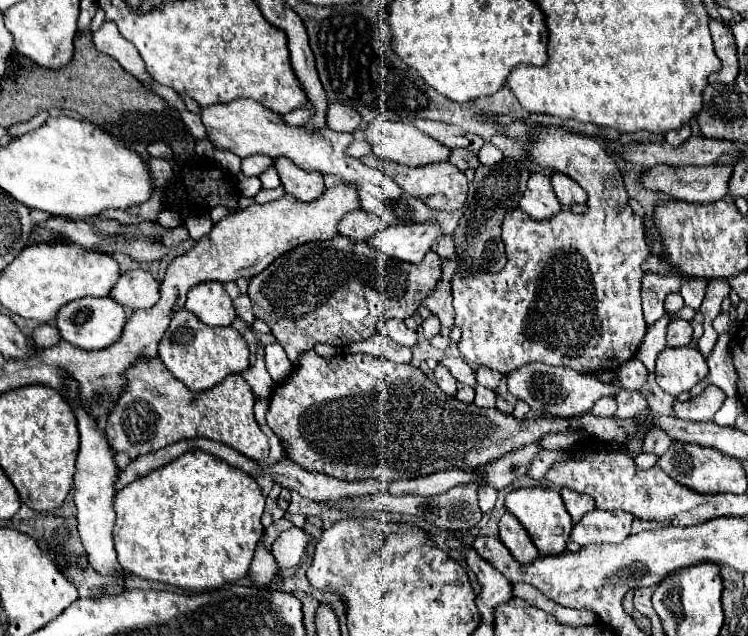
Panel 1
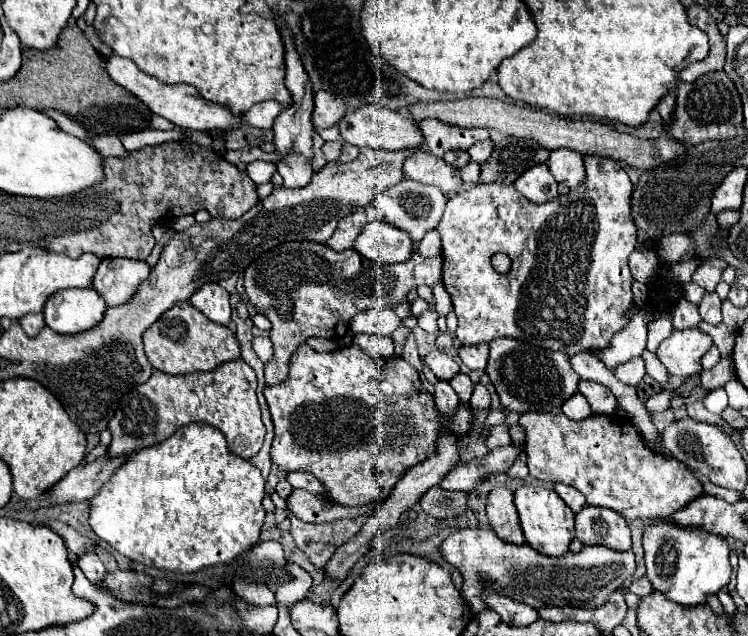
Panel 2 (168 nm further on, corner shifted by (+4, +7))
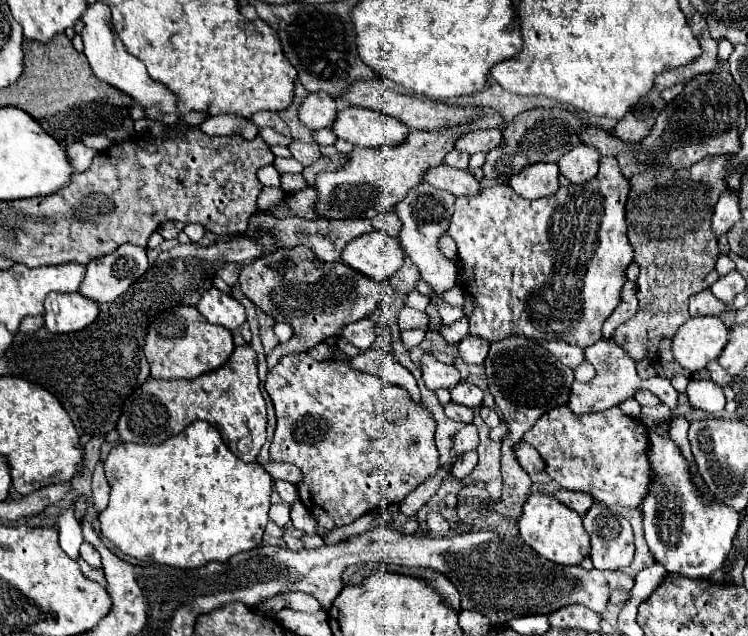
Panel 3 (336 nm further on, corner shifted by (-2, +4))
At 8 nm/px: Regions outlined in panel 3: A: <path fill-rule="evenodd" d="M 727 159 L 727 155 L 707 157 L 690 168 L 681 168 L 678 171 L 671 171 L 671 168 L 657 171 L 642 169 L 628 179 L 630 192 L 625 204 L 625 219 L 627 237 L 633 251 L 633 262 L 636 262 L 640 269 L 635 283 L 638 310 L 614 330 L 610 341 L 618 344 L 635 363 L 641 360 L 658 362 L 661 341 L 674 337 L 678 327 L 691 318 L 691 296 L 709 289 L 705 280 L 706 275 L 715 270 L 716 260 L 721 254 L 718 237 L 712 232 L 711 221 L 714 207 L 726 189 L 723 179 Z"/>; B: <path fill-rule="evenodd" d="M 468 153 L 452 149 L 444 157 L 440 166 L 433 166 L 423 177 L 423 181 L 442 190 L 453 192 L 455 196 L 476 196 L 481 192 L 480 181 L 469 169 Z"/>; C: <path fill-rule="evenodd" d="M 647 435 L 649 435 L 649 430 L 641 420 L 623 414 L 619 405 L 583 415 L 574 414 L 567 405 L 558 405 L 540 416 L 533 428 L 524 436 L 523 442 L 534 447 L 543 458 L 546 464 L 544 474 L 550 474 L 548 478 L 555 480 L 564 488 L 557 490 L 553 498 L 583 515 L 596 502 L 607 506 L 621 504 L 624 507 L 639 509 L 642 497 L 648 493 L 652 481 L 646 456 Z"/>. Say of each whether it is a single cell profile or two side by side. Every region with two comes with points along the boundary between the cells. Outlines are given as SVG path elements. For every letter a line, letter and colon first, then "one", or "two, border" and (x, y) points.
A: one
B: two, border (442, 163), (455, 167), (468, 169)
C: two, border (564, 489), (583, 491), (596, 501)

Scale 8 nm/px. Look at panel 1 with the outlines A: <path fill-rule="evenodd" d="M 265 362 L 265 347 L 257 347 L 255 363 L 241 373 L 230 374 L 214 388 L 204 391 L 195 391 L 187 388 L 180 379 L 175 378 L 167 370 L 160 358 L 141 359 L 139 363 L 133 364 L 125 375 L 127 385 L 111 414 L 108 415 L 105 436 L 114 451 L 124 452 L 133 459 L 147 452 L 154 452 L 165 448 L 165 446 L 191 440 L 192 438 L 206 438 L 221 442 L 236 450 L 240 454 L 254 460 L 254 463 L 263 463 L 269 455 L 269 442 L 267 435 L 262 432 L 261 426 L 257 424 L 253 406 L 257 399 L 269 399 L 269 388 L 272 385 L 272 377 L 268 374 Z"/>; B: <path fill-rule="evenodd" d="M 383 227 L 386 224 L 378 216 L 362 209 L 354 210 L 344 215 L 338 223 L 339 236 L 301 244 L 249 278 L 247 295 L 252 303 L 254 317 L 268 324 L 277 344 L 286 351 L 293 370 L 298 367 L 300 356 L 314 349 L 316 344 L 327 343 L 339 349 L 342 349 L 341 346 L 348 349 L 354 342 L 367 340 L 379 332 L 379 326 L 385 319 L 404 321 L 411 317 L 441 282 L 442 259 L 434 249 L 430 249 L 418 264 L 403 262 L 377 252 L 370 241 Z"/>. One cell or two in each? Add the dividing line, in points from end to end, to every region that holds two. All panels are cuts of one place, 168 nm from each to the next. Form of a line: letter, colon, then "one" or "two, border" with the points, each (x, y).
A: two, border (241, 372), (241, 376), (251, 388), (256, 399)
B: two, border (339, 235), (346, 235), (355, 241), (370, 242)

